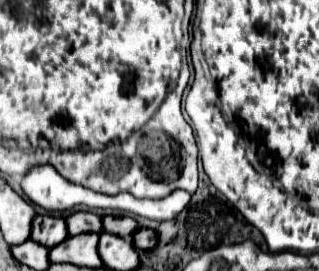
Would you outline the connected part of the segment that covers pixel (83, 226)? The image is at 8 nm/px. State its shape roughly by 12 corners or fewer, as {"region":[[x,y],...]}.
{"region":[[92,211],[66,217],[68,235],[102,231],[100,215]]}

